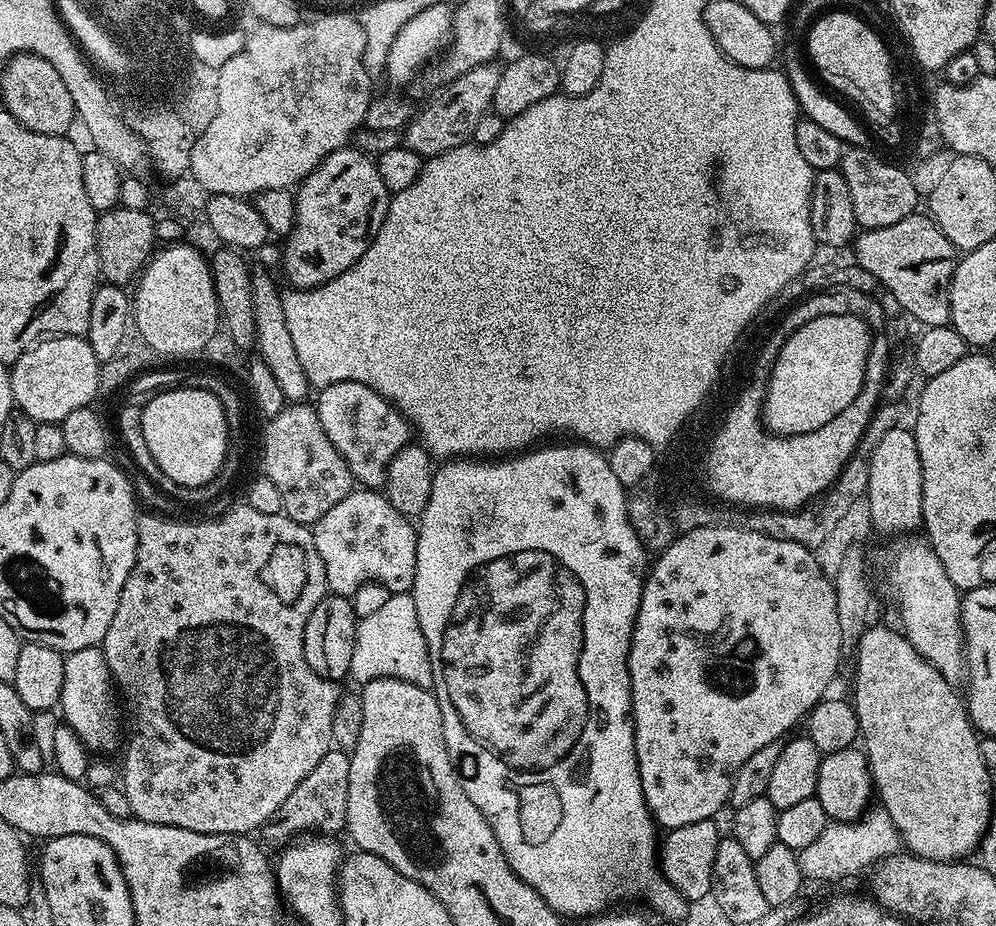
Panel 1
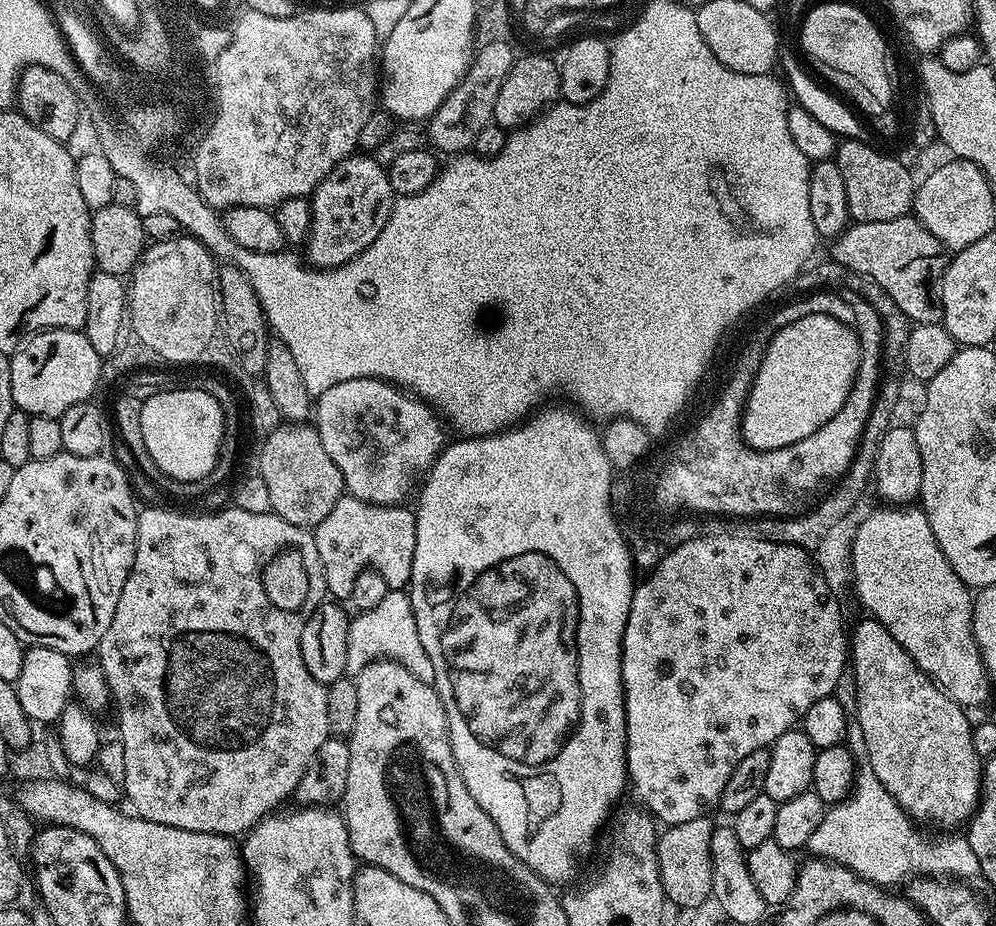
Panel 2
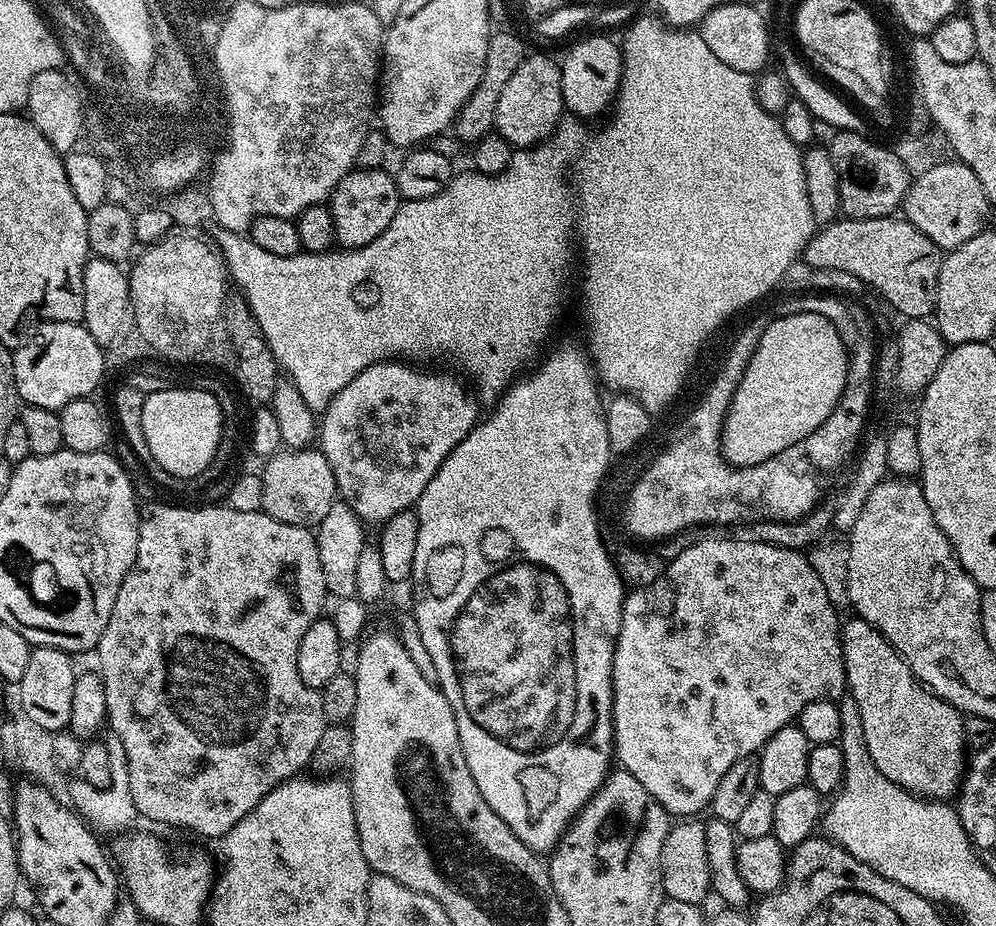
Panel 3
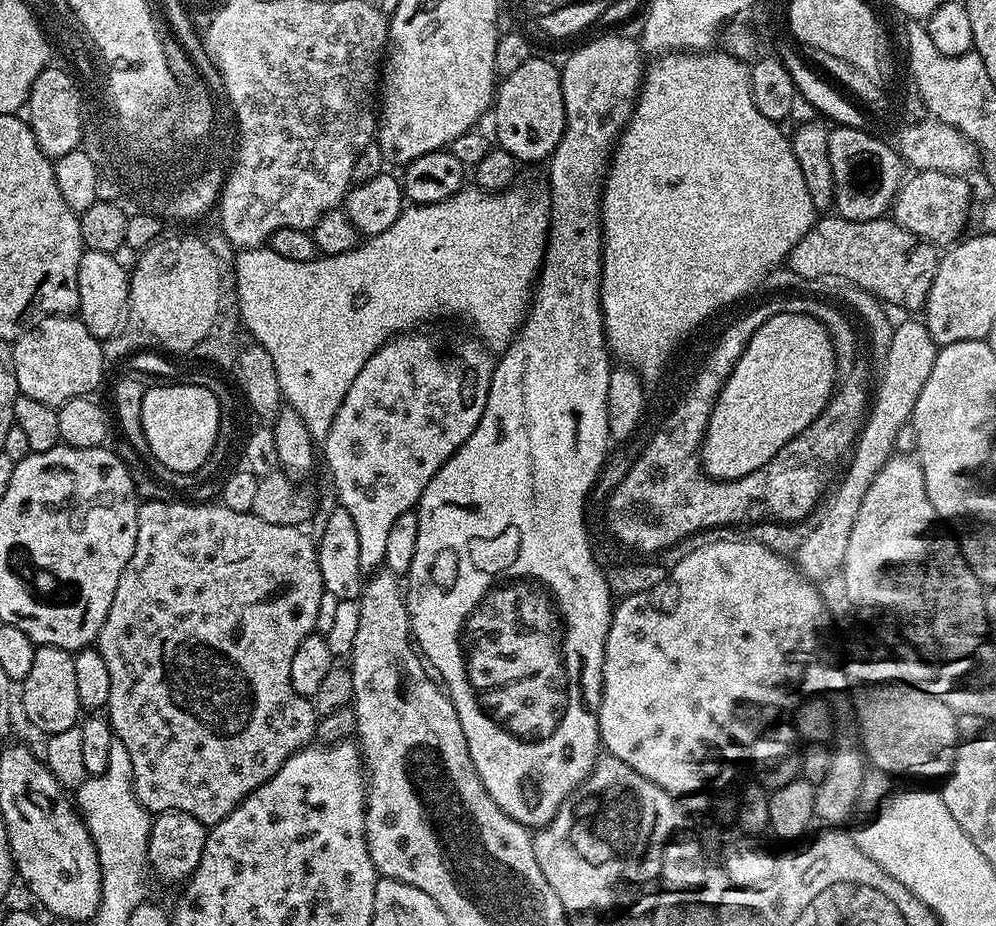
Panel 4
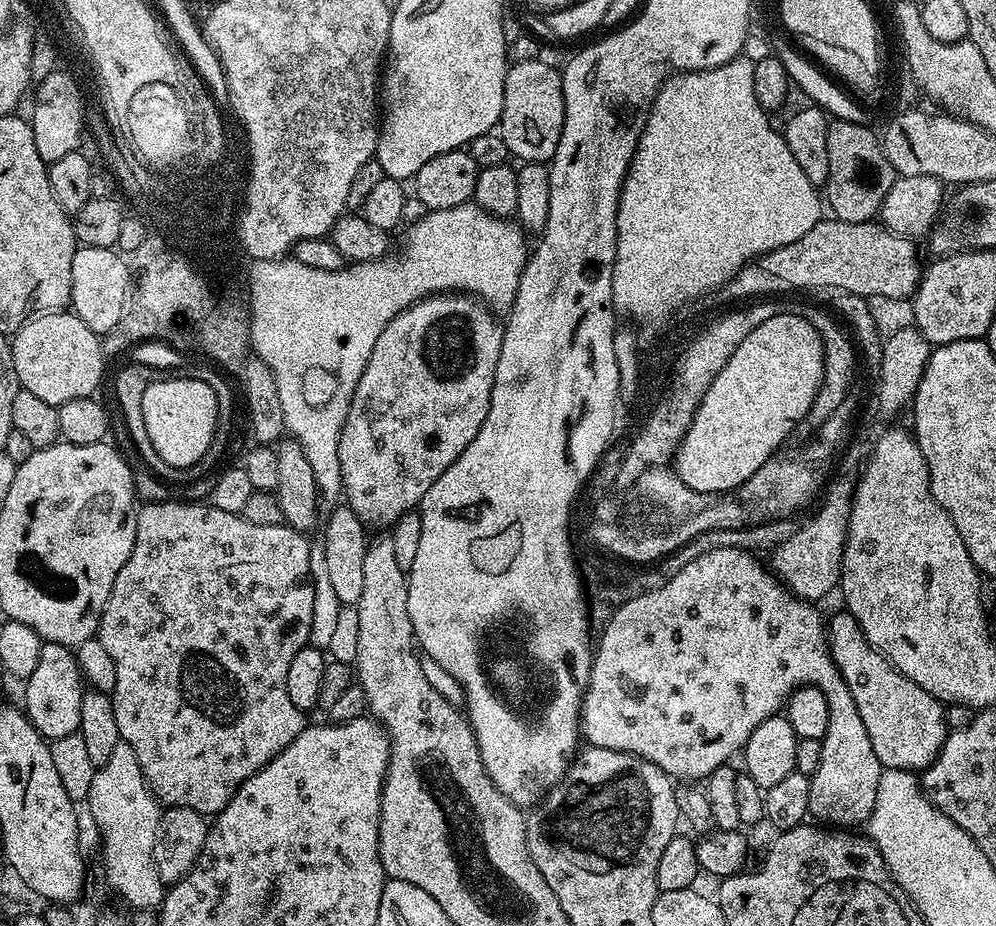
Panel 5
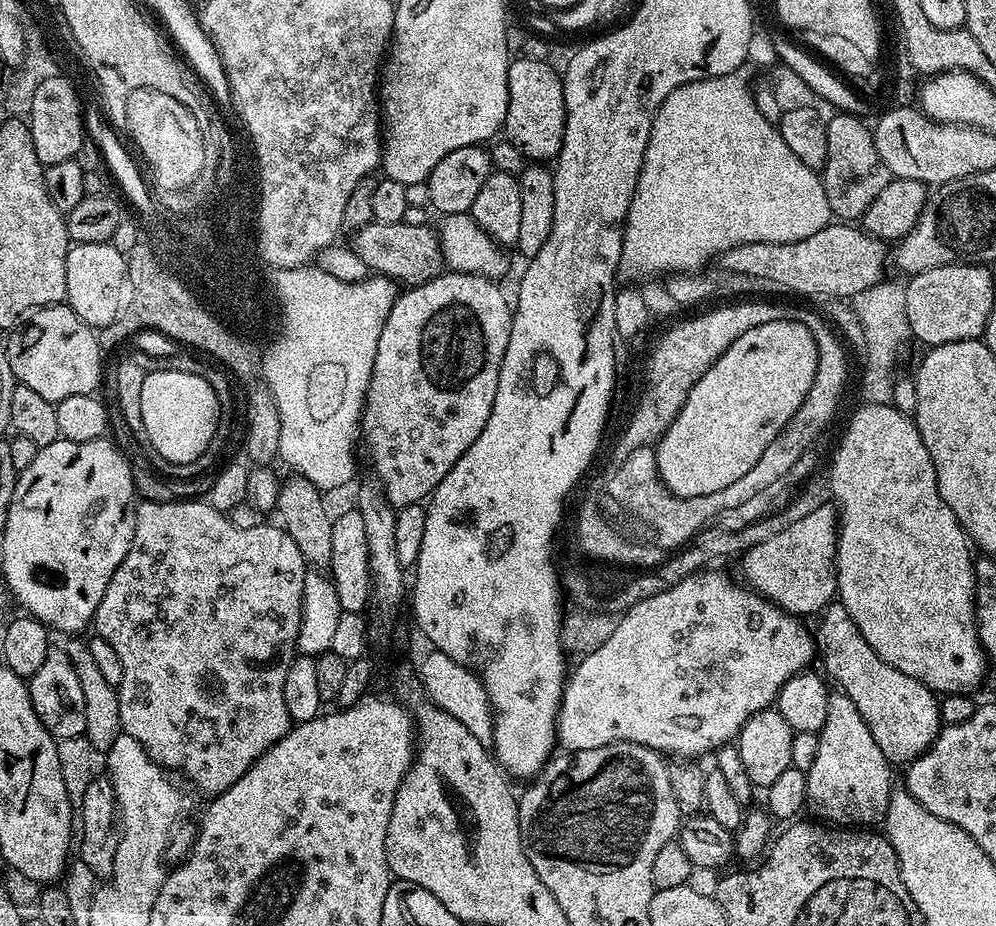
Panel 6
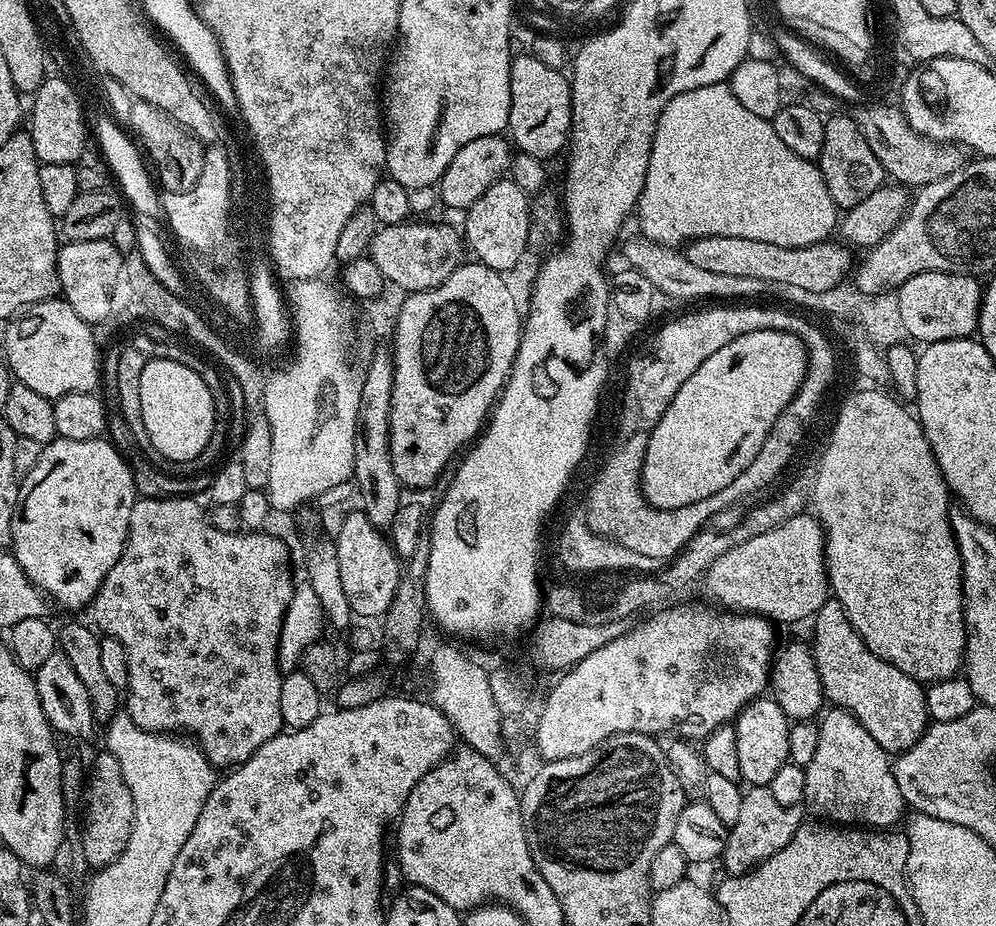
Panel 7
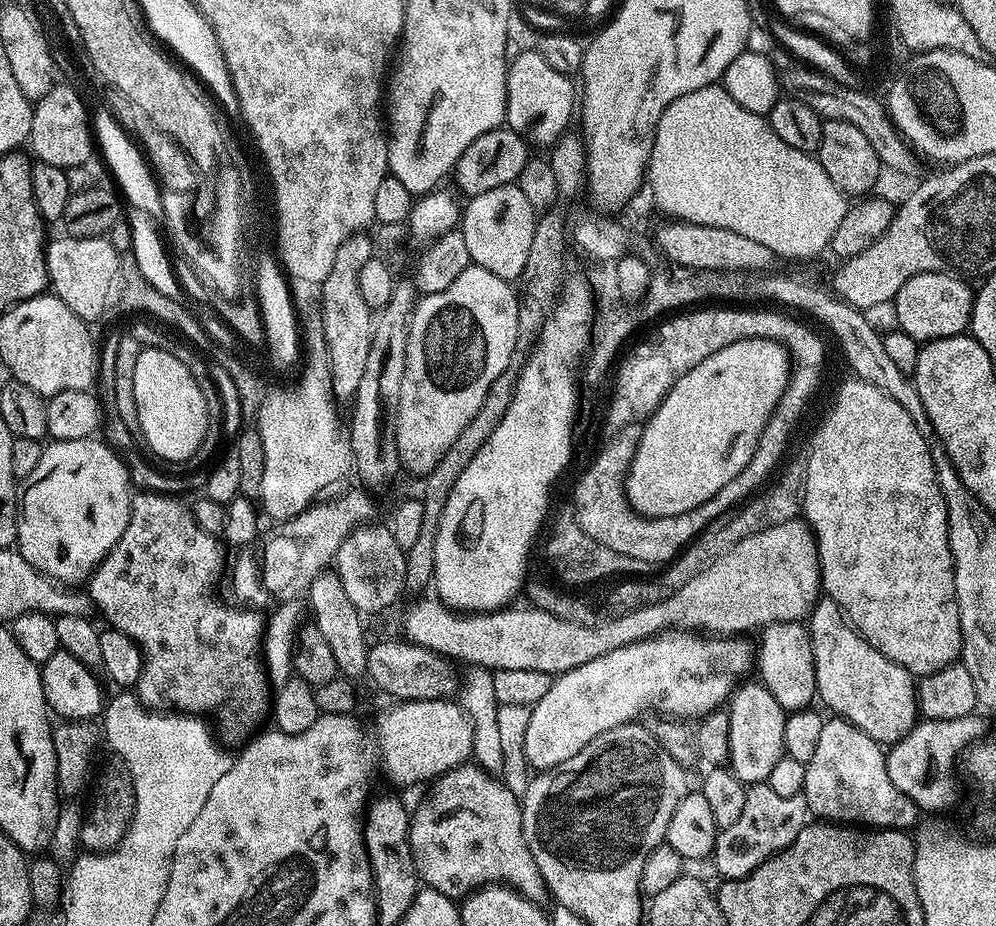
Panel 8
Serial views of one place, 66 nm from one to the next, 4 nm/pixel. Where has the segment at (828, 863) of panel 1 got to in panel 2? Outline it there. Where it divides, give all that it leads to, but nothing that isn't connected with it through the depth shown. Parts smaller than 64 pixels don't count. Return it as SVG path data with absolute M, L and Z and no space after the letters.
M866 762L856 769L856 782L851 794L839 804L831 805L825 811L818 830L810 834L807 851L813 857L832 860L836 864L854 870L871 884L881 886L903 885L922 876L955 878L961 882L980 876L978 858L970 850L968 837L964 834L936 834L927 836L918 827L917 821L905 814L902 806L878 782L878 774Z

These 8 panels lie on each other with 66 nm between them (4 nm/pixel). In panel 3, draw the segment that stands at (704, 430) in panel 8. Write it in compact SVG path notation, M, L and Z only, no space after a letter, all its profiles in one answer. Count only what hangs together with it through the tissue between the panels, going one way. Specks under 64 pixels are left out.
M789 314L773 319L763 329L762 338L750 358L750 366L746 366L742 382L738 382L734 390L720 435L720 451L736 468L766 462L766 458L782 454L782 450L794 446L794 442L802 442L806 434L814 434L814 430L830 418L834 406L838 406L848 377L849 345L844 343L831 320L821 314Z

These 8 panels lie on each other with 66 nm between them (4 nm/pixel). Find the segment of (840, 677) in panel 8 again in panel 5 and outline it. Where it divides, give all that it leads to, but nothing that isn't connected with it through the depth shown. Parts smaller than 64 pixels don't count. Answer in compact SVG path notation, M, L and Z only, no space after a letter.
M848 611L834 613L832 620L830 616L826 631L828 649L846 686L850 686L850 694L854 694L858 714L862 714L866 744L872 747L869 748L871 755L876 756L884 768L919 773L930 767L950 731L944 720L945 705L897 672L896 667L868 643L864 631Z

